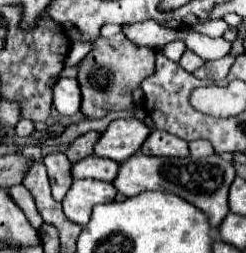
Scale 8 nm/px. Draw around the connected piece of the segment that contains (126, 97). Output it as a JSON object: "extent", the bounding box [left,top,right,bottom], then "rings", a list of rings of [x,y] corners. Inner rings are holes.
{"extent":[77,32,155,118],"rings":[[[121,32],[111,38],[97,36],[95,40],[89,40],[89,44],[93,50],[77,64],[77,82],[83,94],[81,112],[87,118],[103,118],[111,110],[131,108],[133,90],[137,90],[143,78],[155,70],[155,50],[131,44],[131,40],[127,40]]]}

